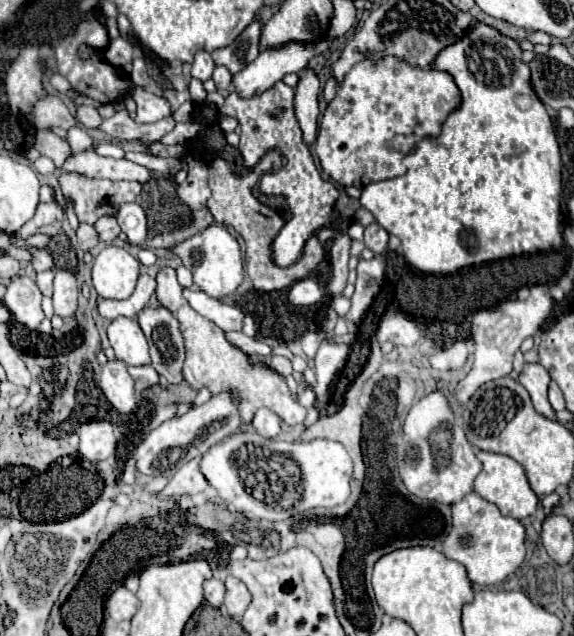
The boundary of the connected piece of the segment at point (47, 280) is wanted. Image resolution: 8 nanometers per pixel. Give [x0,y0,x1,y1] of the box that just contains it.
[37,270,53,296]

